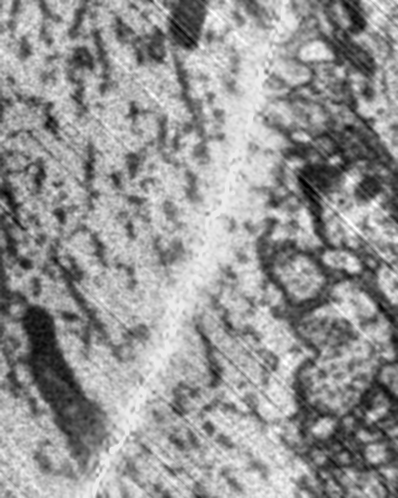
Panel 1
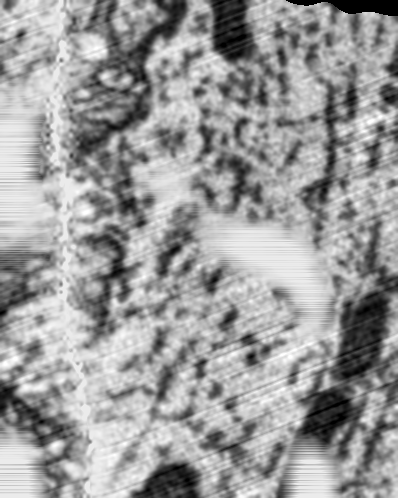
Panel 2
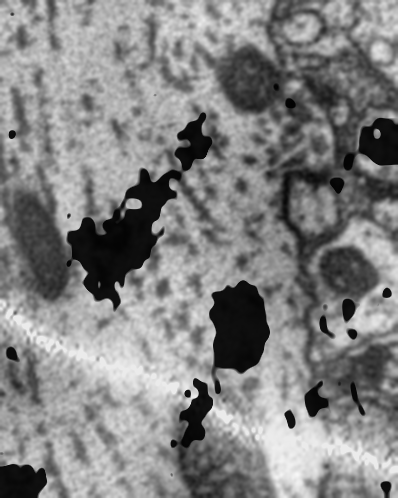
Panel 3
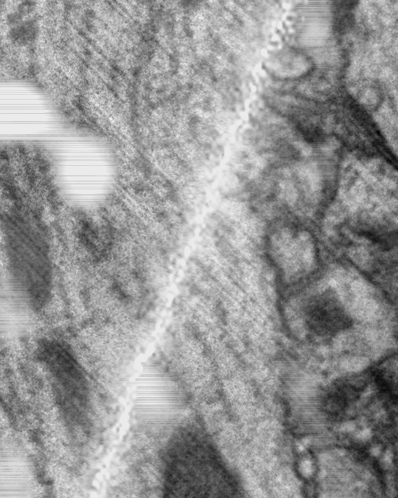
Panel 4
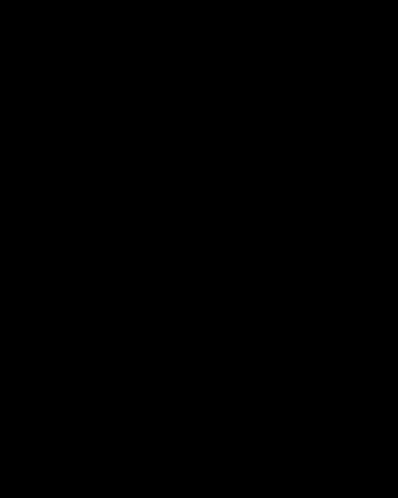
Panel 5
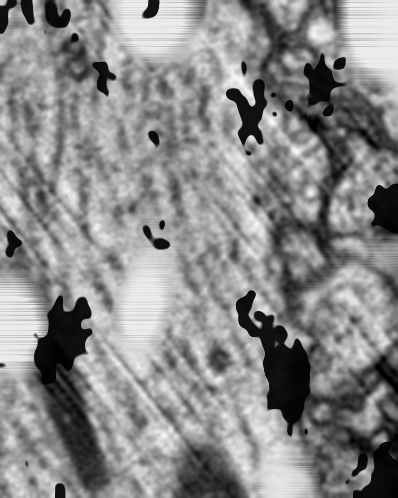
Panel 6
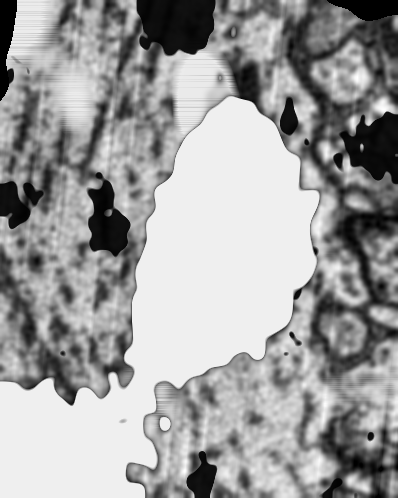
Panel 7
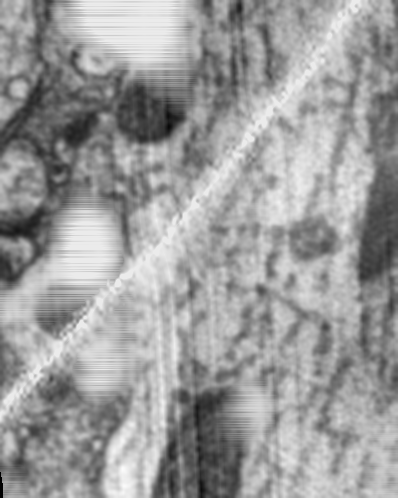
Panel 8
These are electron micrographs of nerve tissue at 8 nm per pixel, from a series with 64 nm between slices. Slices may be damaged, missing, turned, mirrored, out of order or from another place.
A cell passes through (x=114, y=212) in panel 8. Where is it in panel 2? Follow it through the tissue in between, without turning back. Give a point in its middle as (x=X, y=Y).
(x=92, y=262)

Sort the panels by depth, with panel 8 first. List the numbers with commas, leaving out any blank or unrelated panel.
8, 3, 4, 2, 6, 1, 7

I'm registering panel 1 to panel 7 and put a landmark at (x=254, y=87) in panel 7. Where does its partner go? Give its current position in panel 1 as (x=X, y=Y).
(x=198, y=25)

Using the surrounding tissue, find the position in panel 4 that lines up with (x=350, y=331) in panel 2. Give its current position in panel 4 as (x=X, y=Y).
(x=43, y=272)

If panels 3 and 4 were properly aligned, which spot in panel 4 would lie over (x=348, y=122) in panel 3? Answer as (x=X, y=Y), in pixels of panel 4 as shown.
(x=332, y=162)

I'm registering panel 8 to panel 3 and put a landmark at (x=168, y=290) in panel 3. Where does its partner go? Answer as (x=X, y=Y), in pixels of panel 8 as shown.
(x=258, y=299)

